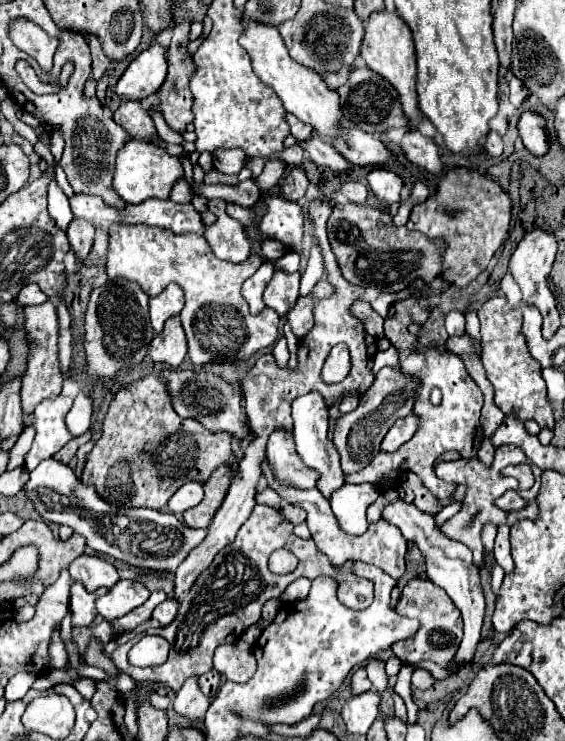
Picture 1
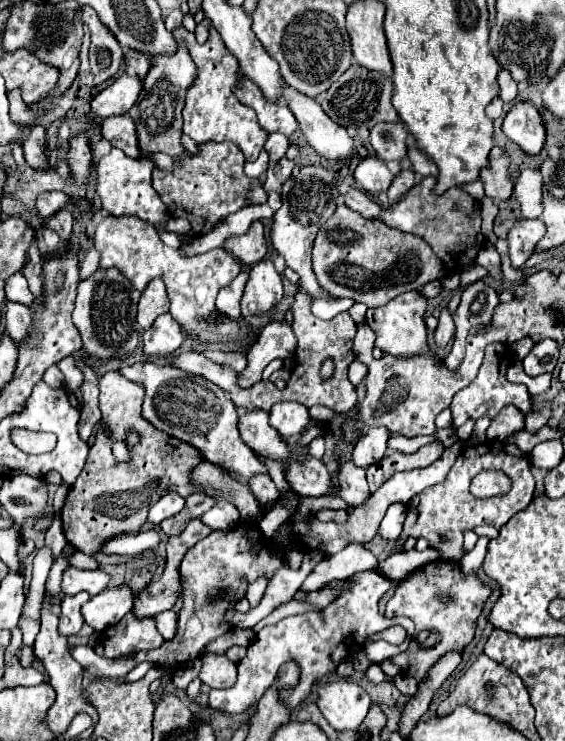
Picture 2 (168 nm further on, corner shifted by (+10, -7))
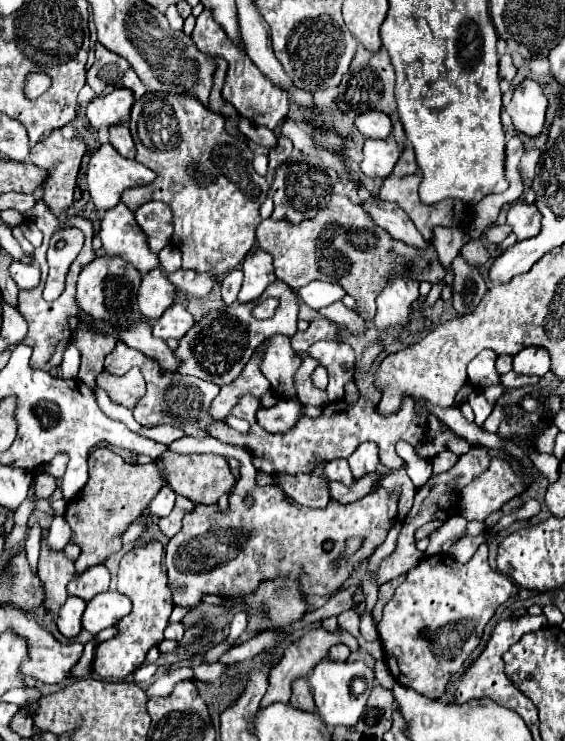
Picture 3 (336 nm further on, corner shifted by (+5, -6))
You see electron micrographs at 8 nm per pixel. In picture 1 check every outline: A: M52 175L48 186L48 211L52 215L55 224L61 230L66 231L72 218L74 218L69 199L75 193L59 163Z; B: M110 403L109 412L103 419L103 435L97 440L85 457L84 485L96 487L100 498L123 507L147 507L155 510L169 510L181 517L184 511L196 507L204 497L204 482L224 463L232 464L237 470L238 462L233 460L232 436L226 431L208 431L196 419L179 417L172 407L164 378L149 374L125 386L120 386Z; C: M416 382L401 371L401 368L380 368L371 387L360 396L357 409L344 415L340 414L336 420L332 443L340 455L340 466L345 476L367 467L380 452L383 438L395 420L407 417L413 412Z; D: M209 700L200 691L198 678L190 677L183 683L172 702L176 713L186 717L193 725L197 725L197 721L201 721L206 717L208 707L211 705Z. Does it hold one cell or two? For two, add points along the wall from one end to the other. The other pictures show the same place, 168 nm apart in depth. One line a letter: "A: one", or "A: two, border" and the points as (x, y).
A: two, border (54, 171), (56, 183), (69, 197)
B: two, border (203, 483), (200, 481), (185, 482), (167, 501), (167, 508)
C: one
D: one

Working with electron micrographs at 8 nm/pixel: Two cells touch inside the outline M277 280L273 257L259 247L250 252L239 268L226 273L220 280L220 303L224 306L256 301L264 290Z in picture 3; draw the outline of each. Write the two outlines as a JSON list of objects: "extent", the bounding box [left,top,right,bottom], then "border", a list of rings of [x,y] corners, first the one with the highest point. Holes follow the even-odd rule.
[{"extent":[237,247,277,304],"border":[[[259,247],[246,256],[240,267],[243,272],[243,280],[237,303],[247,304],[256,301],[264,293],[266,287],[277,280],[273,257]]]},{"extent":[220,267,243,306],"border":[[[241,267],[226,273],[220,280],[221,295],[220,303],[229,306],[237,302],[238,293],[242,287],[243,272]]]}]

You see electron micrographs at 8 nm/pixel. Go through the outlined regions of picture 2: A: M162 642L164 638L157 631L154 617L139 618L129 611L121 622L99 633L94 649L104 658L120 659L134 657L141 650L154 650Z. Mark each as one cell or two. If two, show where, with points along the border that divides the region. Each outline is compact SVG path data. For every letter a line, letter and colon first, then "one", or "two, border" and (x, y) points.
A: one

